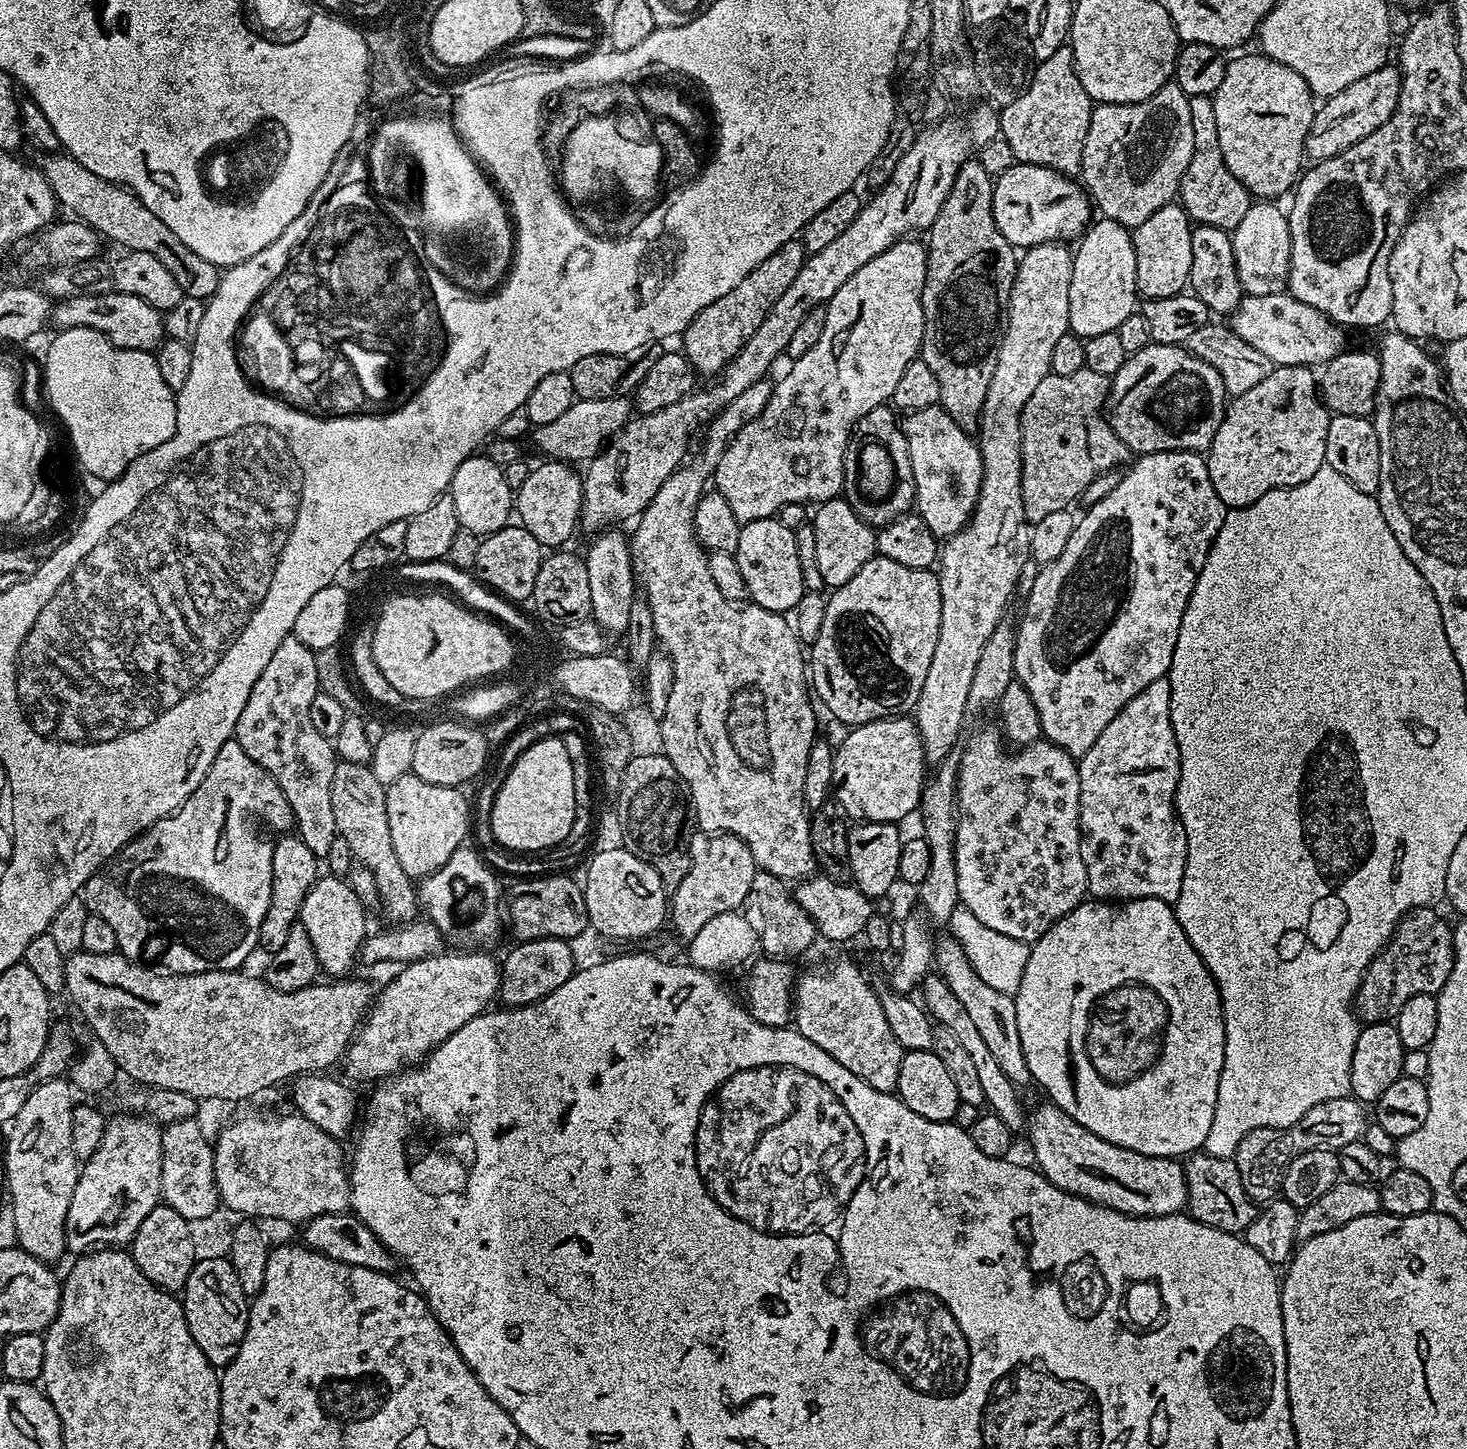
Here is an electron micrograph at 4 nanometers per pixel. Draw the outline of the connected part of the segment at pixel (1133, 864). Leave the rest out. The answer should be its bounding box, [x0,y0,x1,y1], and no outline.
[1078,678,1188,902]

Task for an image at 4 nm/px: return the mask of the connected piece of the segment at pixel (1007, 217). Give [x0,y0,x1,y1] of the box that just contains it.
[992,162,1094,250]

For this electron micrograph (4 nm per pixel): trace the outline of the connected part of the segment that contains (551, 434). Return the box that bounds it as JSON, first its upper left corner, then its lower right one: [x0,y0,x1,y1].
[530,398,630,462]

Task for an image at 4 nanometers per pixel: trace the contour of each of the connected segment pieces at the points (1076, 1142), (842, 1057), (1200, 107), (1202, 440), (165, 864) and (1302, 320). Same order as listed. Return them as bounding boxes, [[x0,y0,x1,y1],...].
[[1026,1103,1188,1216],[794,960,905,1093],[1179,96,1250,230],[1110,342,1228,454],[82,738,294,976],[1234,294,1334,366]]

